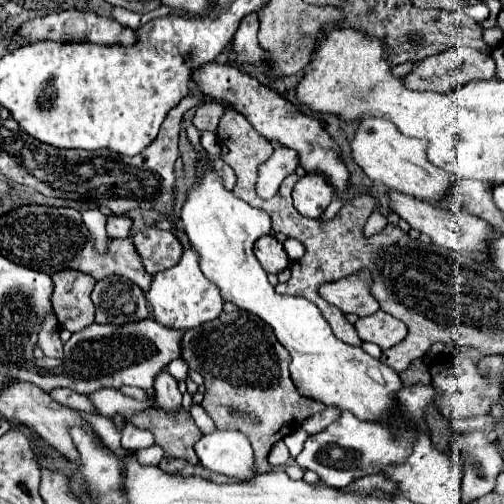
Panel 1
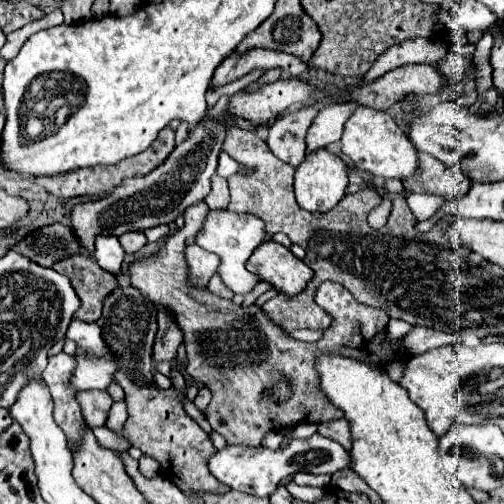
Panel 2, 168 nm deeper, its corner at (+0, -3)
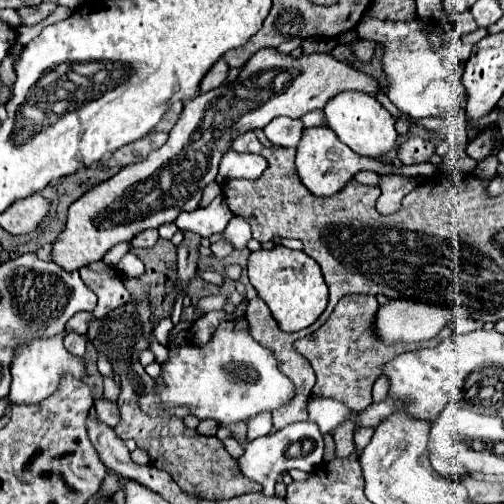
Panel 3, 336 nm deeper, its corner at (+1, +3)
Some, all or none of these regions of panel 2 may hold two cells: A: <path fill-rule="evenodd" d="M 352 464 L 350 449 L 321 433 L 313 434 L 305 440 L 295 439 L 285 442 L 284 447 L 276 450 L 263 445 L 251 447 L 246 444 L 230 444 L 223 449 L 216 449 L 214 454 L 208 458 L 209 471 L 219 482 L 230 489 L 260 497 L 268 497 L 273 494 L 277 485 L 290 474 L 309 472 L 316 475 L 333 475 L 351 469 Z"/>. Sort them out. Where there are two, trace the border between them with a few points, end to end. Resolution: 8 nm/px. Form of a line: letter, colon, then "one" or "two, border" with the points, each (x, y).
A: one

